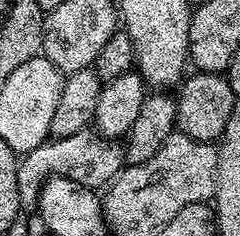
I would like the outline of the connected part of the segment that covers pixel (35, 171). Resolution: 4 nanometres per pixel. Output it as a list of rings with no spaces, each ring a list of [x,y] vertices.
[[[86,128],[71,136],[47,140],[30,154],[24,155],[17,164],[17,191],[22,207],[33,208],[41,185],[49,178],[70,178],[81,186],[105,188],[121,173],[126,165],[122,143],[101,137],[92,129]]]

